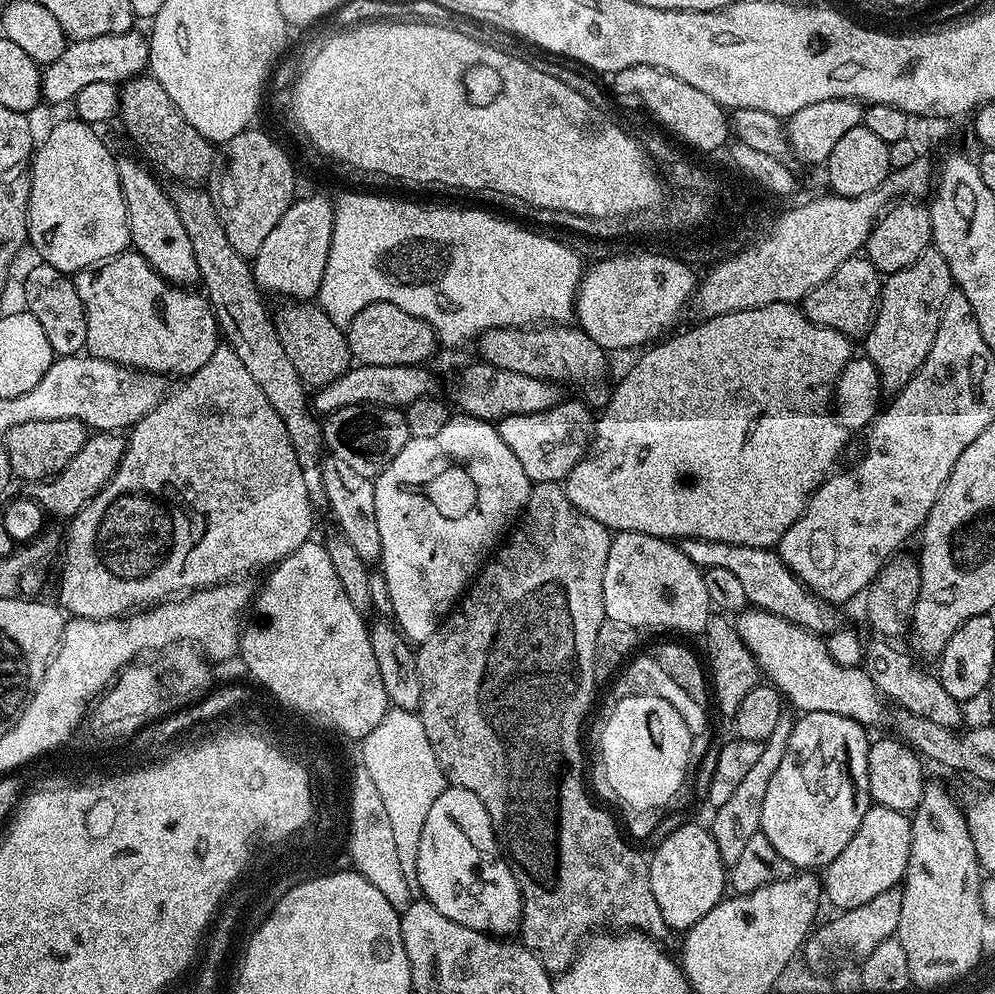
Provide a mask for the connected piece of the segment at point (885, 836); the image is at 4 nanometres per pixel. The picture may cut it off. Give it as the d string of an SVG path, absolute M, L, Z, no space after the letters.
M872 804L866 810L854 838L846 842L846 850L834 858L822 872L822 892L836 910L847 910L870 902L882 890L897 887L907 870L911 850L911 819L905 813Z

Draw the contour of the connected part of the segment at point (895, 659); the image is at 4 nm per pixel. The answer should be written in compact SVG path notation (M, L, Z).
M884 638L869 639L864 645L862 667L870 674L874 686L880 691L881 697L890 696L900 707L908 712L916 712L922 718L930 718L930 722L938 722L938 726L946 726L953 730L959 729L964 720L961 701L950 698L946 694L939 676L931 671L923 672L906 653L895 648L895 643Z

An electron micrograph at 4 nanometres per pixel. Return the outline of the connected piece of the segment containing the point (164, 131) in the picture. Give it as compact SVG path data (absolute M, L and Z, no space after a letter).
M141 74L132 80L123 81L118 120L119 123L124 123L125 134L136 143L137 150L141 152L139 155L153 169L161 168L166 175L173 176L176 182L207 181L208 174L212 171L212 141L202 138L202 134L198 134L198 130L194 130L194 126L190 126L190 122L182 118L178 106L170 102L170 94L166 94L166 90L158 86L151 74Z

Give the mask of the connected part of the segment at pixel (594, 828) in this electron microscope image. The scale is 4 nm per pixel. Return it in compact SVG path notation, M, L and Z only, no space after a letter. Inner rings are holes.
M559 483L533 484L522 519L507 533L506 539L495 549L491 559L471 581L470 587L459 601L458 610L449 612L436 627L434 634L419 641L416 648L418 678L422 678L418 715L422 726L426 726L426 738L430 738L434 758L438 758L438 766L451 787L470 790L470 794L478 794L478 798L482 798L482 806L486 806L486 814L490 814L492 829L496 832L496 839L500 841L508 863L512 865L512 873L518 882L518 890L524 903L518 929L519 939L524 947L539 958L549 974L566 971L576 957L582 941L593 930L635 930L647 932L653 938L660 938L666 932L662 910L658 910L658 902L654 902L654 890L650 890L646 856L638 849L631 848L620 837L620 828L612 821L611 814L603 812L588 797L588 788L584 785L584 744L580 741L580 731L592 708L592 695L598 688L598 681L594 678L594 646L598 630L606 622L602 602L602 574L606 574L606 558L610 558L612 538L613 533L602 526L602 522L590 518L590 514L582 514L582 510L578 510L574 502L570 502Z

